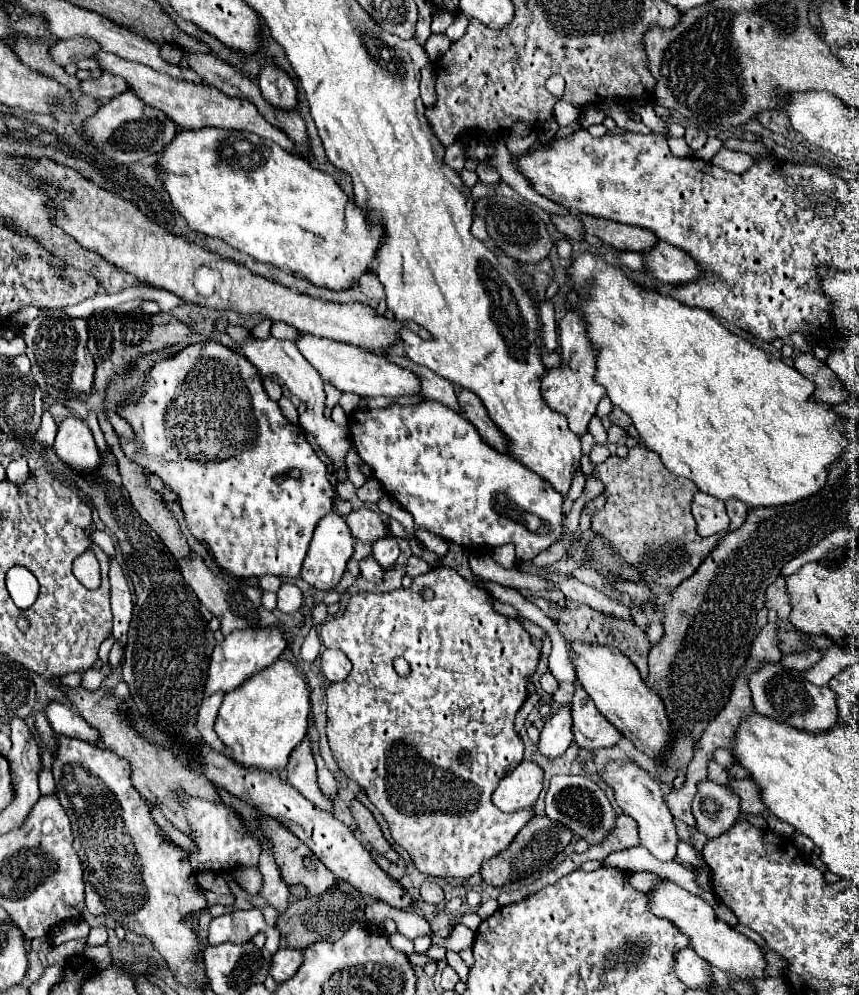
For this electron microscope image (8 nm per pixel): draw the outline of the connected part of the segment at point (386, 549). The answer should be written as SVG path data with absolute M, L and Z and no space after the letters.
M387 537L387 539L379 539L373 543L373 553L375 561L383 567L383 569L391 569L395 565L395 559L399 555L399 545L395 537Z

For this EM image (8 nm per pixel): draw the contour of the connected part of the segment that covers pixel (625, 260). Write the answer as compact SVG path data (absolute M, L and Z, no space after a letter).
M623 251L623 253L619 253L619 259L621 259L621 263L625 267L629 267L633 271L643 271L645 269L645 259L643 259L641 253L627 253L627 251Z

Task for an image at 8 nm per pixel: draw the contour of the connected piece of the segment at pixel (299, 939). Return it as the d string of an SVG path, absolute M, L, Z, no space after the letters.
M337 881L335 887L317 895L317 899L299 899L287 907L283 915L277 917L277 929L281 933L281 949L303 949L317 941L337 941L355 923L365 921L365 899L363 895L345 881Z

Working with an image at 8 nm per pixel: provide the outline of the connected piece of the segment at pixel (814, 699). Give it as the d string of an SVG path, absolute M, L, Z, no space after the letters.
M767 663L749 677L755 711L763 717L787 723L809 733L823 733L837 725L835 693L829 687L817 687L805 679L803 673L785 669L781 663Z

